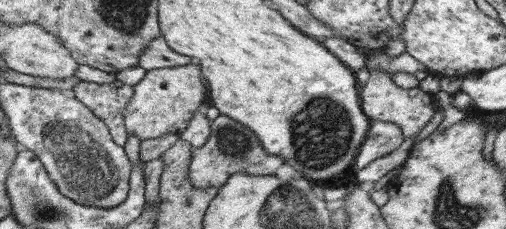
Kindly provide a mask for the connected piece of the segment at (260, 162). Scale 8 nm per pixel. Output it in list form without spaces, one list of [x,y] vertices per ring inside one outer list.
[[[218,115],[210,120],[210,133],[205,144],[191,150],[187,175],[193,187],[219,188],[233,173],[273,175],[281,164],[283,160],[279,156],[271,156],[261,148],[257,136],[247,126],[231,120],[228,116]]]

